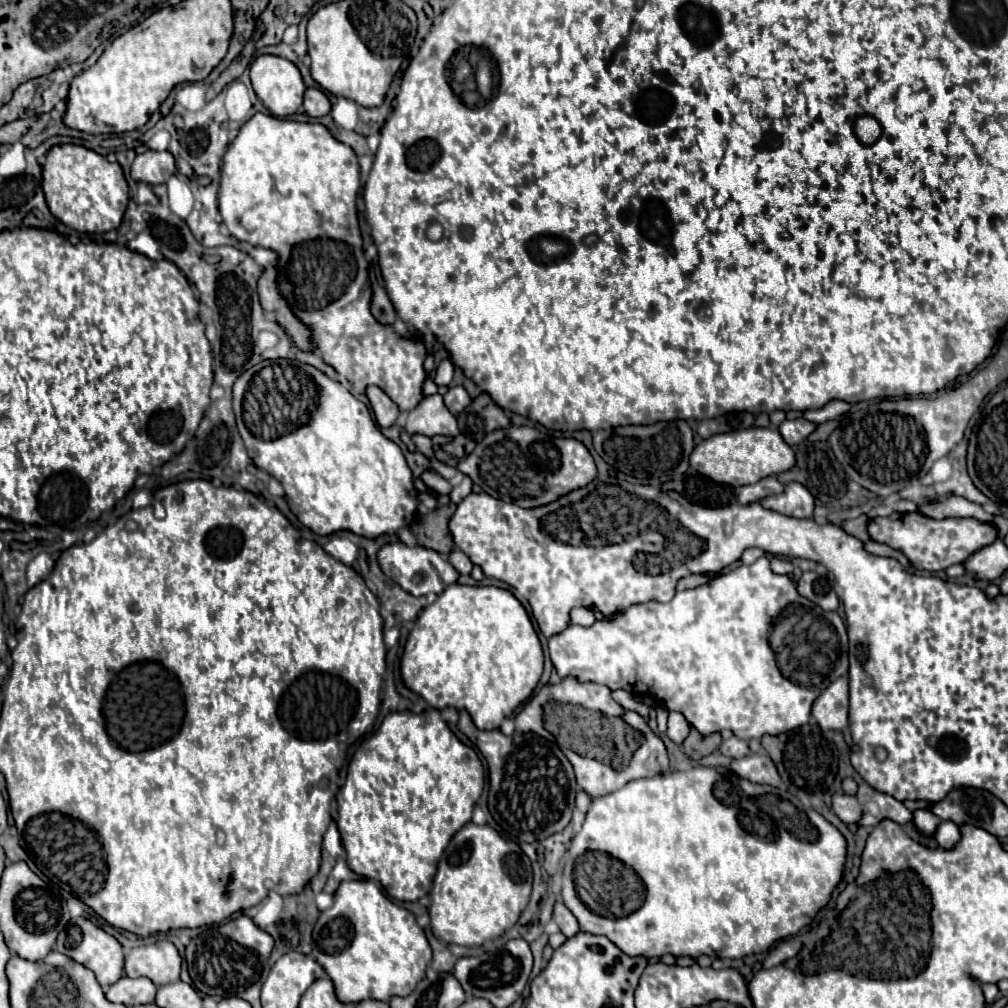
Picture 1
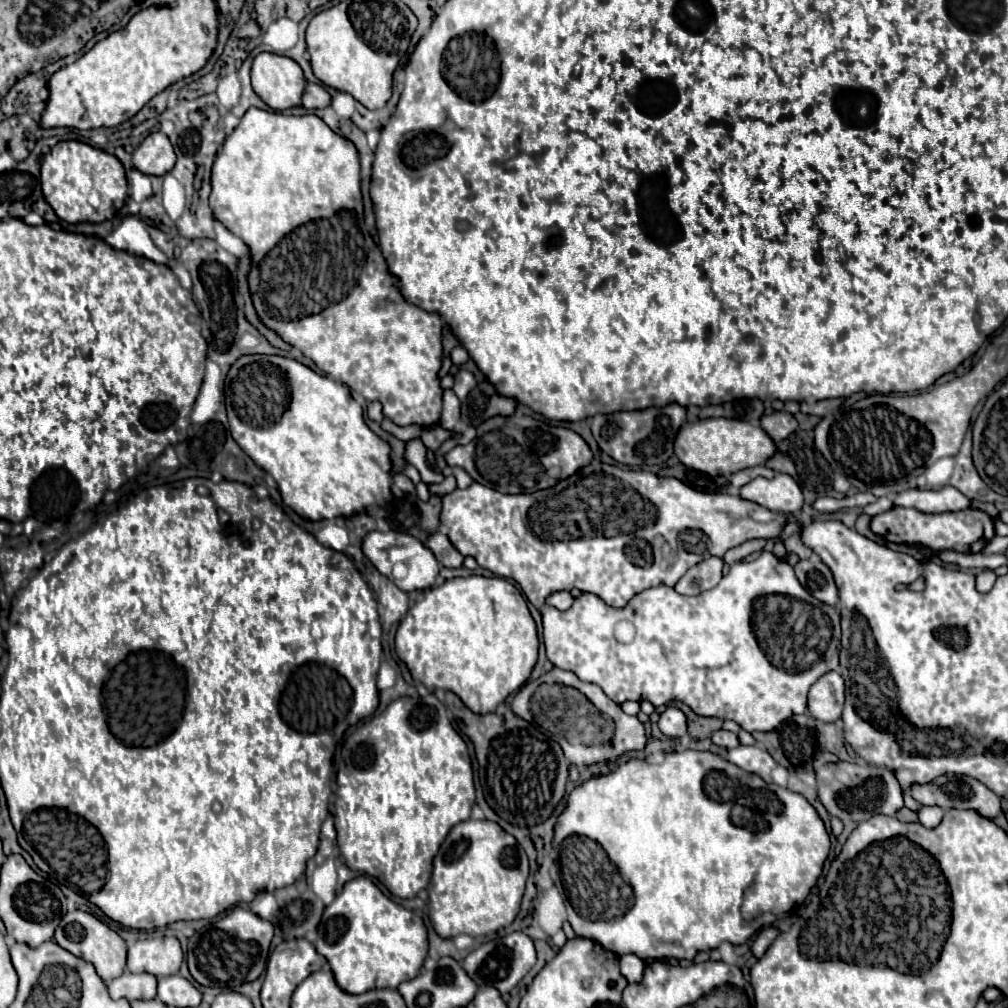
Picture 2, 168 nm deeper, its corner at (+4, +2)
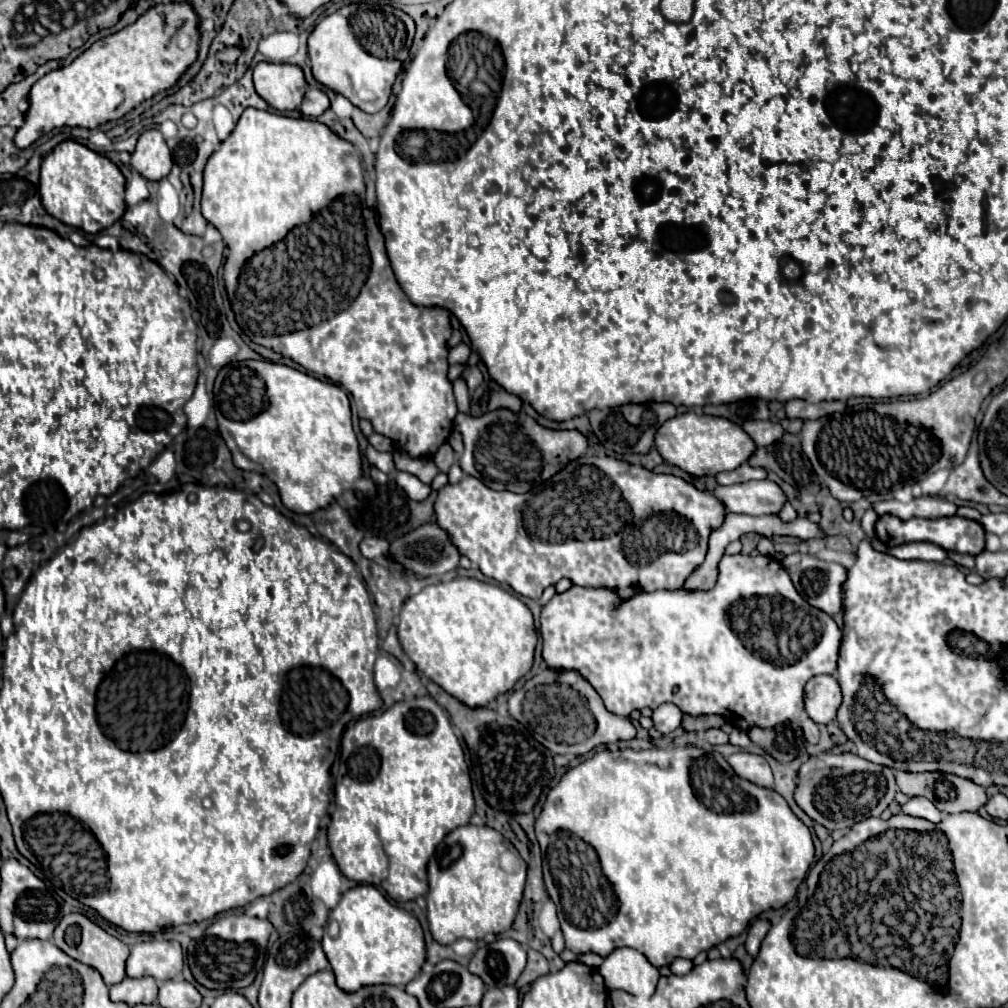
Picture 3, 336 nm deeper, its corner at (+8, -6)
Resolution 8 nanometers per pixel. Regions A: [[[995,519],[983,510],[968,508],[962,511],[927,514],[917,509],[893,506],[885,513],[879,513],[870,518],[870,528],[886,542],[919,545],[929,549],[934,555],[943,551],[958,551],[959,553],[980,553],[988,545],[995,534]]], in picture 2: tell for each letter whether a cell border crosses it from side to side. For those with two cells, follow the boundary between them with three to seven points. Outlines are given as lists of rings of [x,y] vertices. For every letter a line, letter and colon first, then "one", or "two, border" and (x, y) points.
A: one

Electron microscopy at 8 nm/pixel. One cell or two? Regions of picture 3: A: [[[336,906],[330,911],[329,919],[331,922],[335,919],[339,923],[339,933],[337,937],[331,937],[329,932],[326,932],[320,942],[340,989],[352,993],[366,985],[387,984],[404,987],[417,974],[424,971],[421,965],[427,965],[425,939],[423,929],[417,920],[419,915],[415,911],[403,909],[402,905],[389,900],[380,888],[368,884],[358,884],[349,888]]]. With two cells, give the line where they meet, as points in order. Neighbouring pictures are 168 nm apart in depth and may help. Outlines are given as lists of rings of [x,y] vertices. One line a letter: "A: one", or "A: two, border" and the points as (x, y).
A: one

